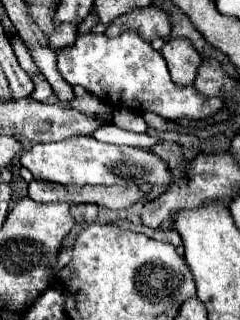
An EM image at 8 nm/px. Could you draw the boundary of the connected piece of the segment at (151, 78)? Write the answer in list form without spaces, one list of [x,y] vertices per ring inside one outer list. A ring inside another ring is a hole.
[[[129,30],[119,38],[107,38],[105,34],[83,34],[75,46],[57,54],[57,66],[71,86],[79,84],[113,106],[117,106],[117,102],[127,106],[127,102],[137,100],[143,112],[155,112],[165,120],[203,120],[223,108],[221,98],[209,98],[205,94],[199,94],[193,86],[175,86],[171,82],[163,56],[155,52],[151,44],[145,44],[143,38]]]

